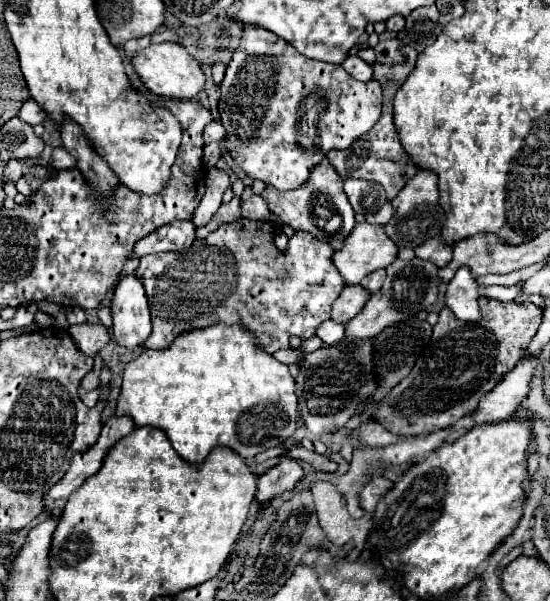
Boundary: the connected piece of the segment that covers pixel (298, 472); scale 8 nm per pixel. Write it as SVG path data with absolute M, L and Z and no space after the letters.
M283 459L279 465L271 467L257 479L257 493L255 501L259 505L269 503L275 497L295 489L295 485L303 479L303 467L293 459Z

